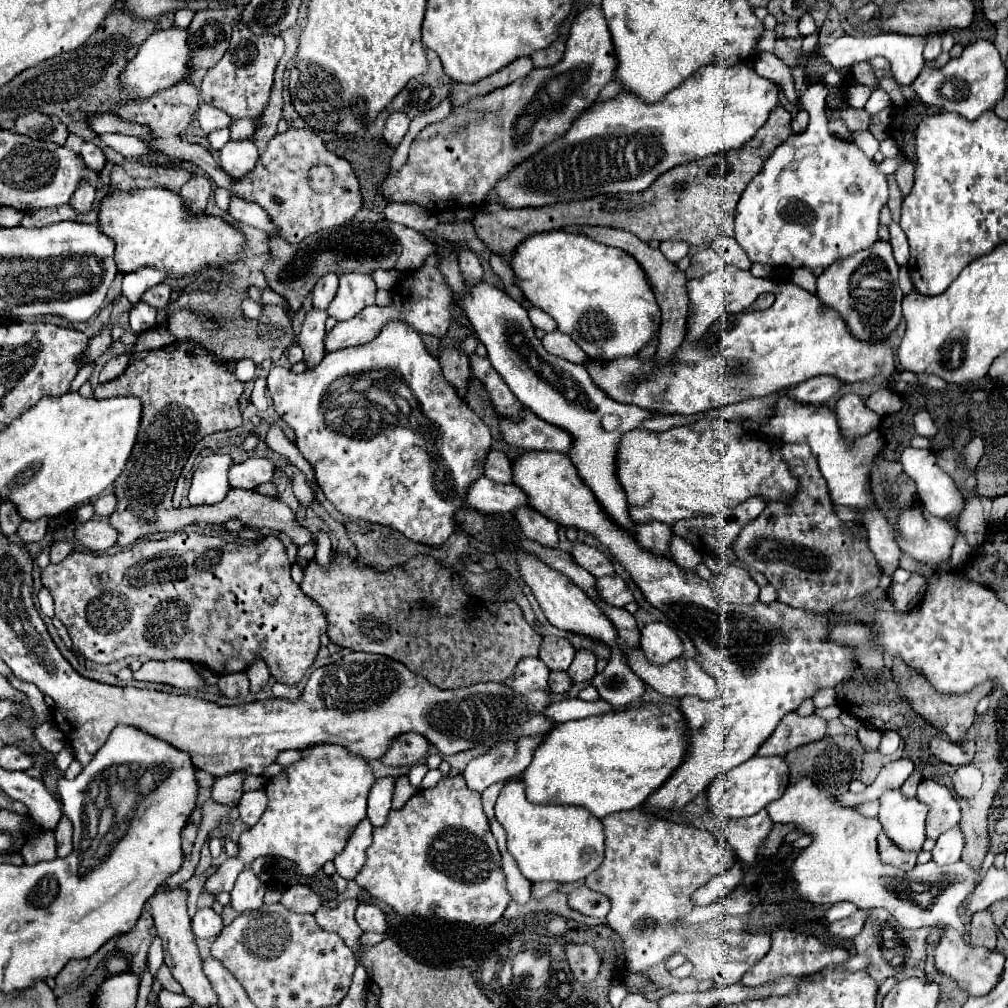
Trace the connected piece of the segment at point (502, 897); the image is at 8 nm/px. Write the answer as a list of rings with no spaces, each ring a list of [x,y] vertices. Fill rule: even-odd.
[[[452,776],[442,778],[436,788],[418,790],[404,808],[390,812],[386,826],[374,828],[368,862],[356,884],[398,914],[438,914],[448,922],[474,926],[500,920],[512,900],[480,794],[468,790],[464,778]]]

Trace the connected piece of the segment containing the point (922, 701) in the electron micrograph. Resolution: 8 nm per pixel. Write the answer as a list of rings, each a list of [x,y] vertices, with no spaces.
[[[900,656],[894,658],[894,666],[892,666],[892,672],[894,672],[894,680],[898,682],[898,688],[900,692],[908,698],[910,706],[914,706],[914,710],[926,718],[932,726],[936,726],[938,730],[946,732],[950,736],[950,740],[958,742],[966,732],[968,728],[972,726],[974,722],[974,706],[978,704],[980,698],[984,698],[986,694],[990,694],[992,690],[992,682],[986,682],[986,684],[980,684],[976,686],[972,692],[968,694],[944,694],[944,692],[938,692],[922,674],[918,674],[918,670],[910,668]]]

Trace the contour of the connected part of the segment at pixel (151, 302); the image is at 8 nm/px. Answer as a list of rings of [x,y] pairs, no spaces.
[[[160,282],[160,284],[156,284],[156,286],[152,286],[152,288],[148,288],[142,296],[140,296],[140,302],[146,302],[148,306],[152,306],[152,308],[164,308],[166,304],[168,304],[168,300],[170,300],[170,286],[166,284],[166,282]]]

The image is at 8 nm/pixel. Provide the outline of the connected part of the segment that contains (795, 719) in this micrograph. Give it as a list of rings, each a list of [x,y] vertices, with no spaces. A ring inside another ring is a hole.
[[[798,712],[786,714],[772,736],[760,746],[758,756],[784,756],[786,752],[810,744],[826,736],[826,722],[816,714],[800,716]]]

